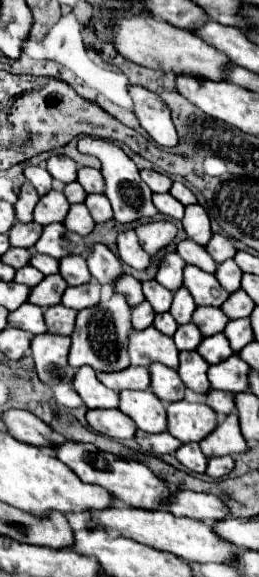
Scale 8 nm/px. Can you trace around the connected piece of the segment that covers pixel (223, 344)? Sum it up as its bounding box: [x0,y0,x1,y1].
[197,333,233,365]

